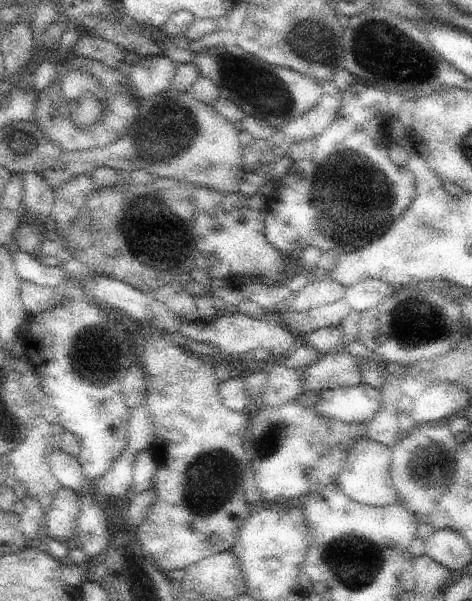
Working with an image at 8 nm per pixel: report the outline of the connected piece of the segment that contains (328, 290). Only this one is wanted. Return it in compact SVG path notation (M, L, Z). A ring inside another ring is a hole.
M325 278L319 282L309 282L301 292L295 292L293 300L287 304L287 308L291 308L297 314L311 312L311 310L323 308L327 304L333 304L343 296L345 296L345 288L339 282Z

